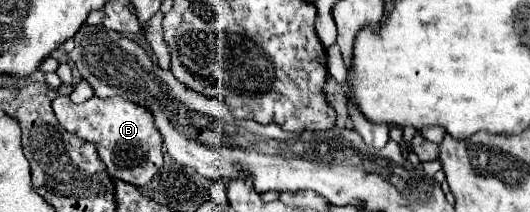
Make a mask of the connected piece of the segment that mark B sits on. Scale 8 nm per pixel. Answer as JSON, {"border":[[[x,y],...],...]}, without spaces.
{"border":[[[57,97],[51,107],[63,129],[97,145],[99,155],[113,179],[123,179],[135,187],[143,187],[163,167],[161,135],[155,129],[153,117],[147,109],[121,97],[91,97],[81,105],[75,105],[69,97]]]}

